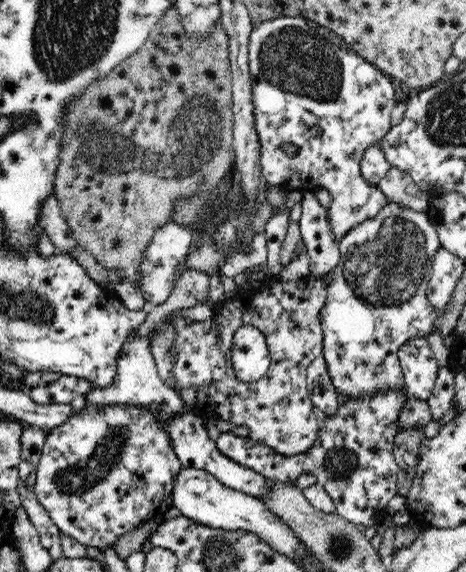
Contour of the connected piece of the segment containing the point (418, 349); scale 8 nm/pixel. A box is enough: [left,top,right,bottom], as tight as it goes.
[398,337,439,402]

